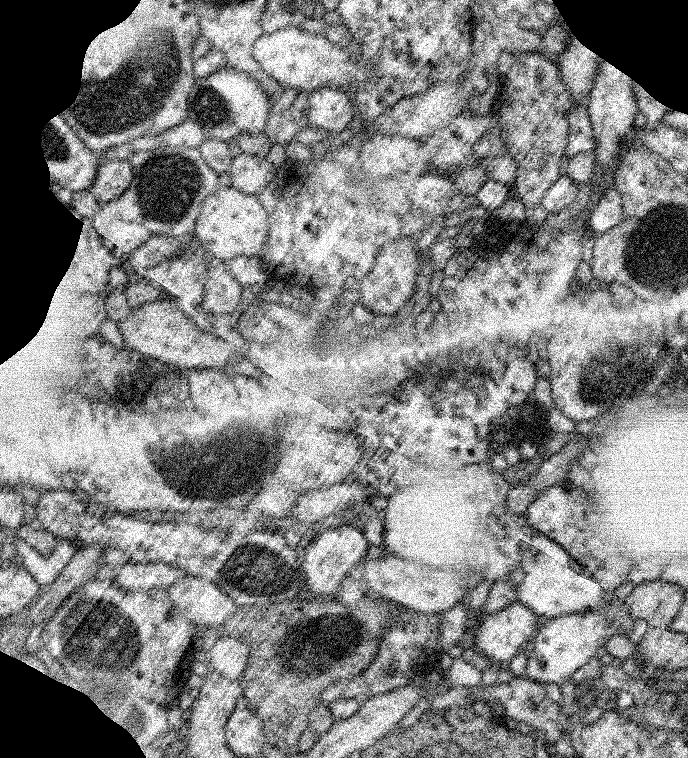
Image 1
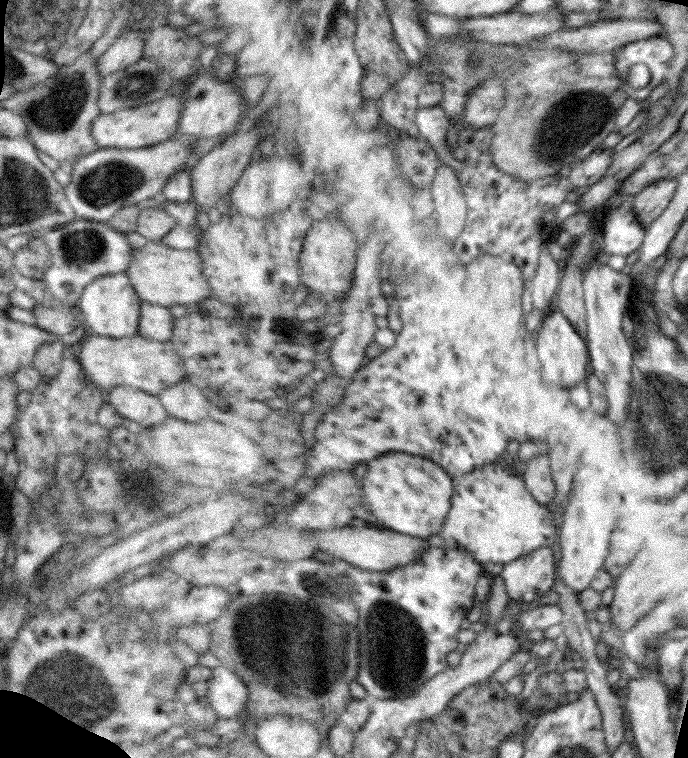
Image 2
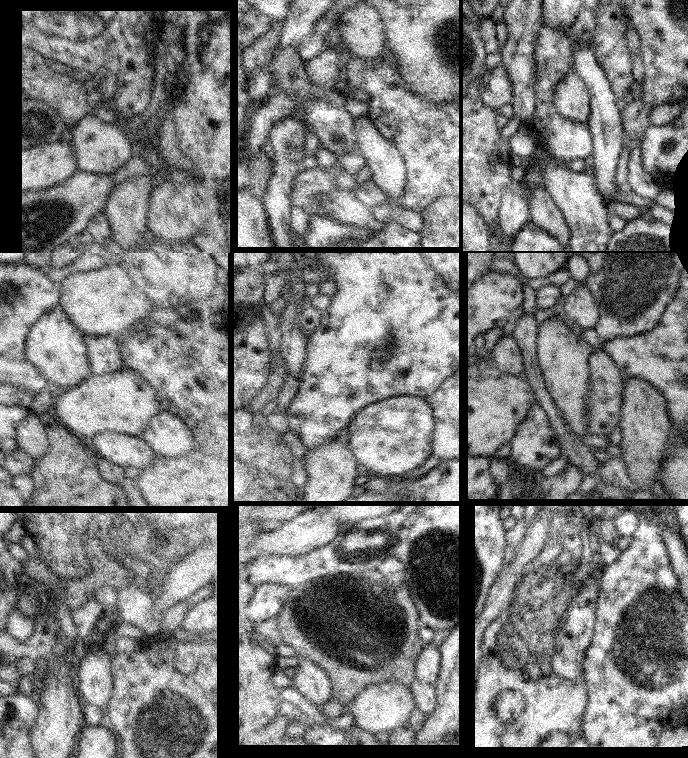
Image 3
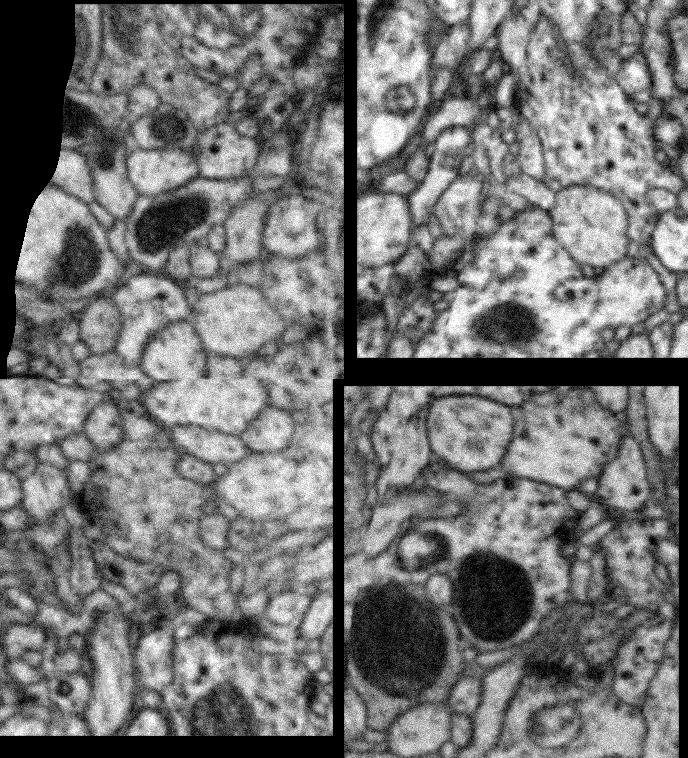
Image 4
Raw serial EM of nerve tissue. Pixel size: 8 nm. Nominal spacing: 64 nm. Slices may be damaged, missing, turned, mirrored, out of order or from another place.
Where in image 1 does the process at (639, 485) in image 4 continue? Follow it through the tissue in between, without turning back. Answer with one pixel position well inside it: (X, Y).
(501, 637)

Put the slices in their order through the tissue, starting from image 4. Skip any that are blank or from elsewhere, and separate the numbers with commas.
4, 3, 2, 1

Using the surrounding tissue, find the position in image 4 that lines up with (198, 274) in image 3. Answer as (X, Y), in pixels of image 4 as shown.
(327, 296)

